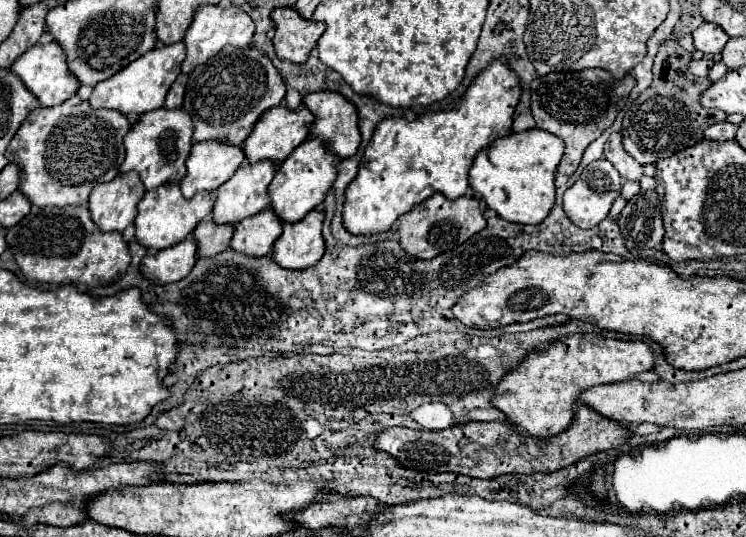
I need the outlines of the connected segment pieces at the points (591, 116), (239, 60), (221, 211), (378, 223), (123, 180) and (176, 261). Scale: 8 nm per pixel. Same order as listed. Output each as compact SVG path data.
M605 70L553 72L531 82L531 112L537 128L551 132L565 142L565 154L557 168L561 174L571 176L577 170L585 148L613 124L633 86L635 80L629 74L617 82Z
M227 46L215 58L211 58L203 66L197 66L189 74L183 110L193 120L193 126L195 126L193 140L195 142L219 140L219 142L225 142L225 144L239 146L247 138L247 134L251 132L251 128L257 122L257 118L265 110L269 110L273 106L279 106L283 98L285 98L285 82L283 82L281 74L275 70L275 66L271 64L271 60L261 50L257 50L257 48L231 48L231 46Z
M243 162L235 176L231 180L227 180L223 186L219 186L217 190L217 200L211 212L211 222L213 224L237 224L245 218L251 218L259 212L263 212L267 208L267 186L275 176L275 164L273 162L257 162L257 164L249 164Z
M495 62L471 82L453 110L425 114L413 122L405 118L379 122L365 148L365 164L345 188L343 226L351 234L379 234L387 232L401 214L435 192L441 192L449 200L463 196L469 188L469 166L475 154L487 148L495 136L511 134L519 96L521 86L515 72L503 66L503 62Z
M119 174L113 182L97 186L91 192L89 198L89 212L93 222L99 226L99 230L103 232L123 232L127 226L131 226L135 222L137 216L137 204L143 198L145 190L143 190L143 182L139 182L137 174Z
M189 236L171 248L165 248L157 254L147 254L141 260L141 274L153 284L177 282L191 272L191 266L195 266L195 254L197 242L193 240L193 236Z

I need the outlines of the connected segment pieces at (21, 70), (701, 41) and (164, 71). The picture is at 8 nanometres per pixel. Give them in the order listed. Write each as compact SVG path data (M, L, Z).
M49 42L45 46L43 44L35 44L31 50L27 50L27 54L23 54L23 56L19 56L15 60L15 64L11 66L11 72L21 78L21 82L25 84L25 88L31 94L35 94L35 98L39 100L39 104L45 106L45 108L63 104L79 88L79 80L67 70L65 54L63 54L63 50L59 48L57 42Z
M703 22L699 28L693 30L693 42L695 48L701 50L703 54L717 54L723 50L723 46L727 44L729 36L725 34L725 30L719 24L711 24L711 22Z
M183 42L171 44L171 46L157 46L157 48L149 50L147 54L139 56L135 62L131 62L119 74L113 74L109 80L99 82L99 86L93 88L89 104L95 108L117 110L117 112L123 112L125 116L141 116L145 112L157 110L163 106L171 84L179 76L183 60L185 60Z

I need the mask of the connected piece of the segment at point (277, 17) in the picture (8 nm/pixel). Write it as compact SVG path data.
M293 8L273 10L271 20L275 22L275 54L281 60L289 60L295 64L305 62L309 58L317 40L325 32L323 24L301 18Z

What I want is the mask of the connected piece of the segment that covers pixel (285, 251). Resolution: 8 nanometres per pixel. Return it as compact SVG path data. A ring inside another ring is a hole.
M311 210L303 222L283 224L283 234L273 244L271 258L287 270L303 270L315 266L325 254L321 222L323 212Z

